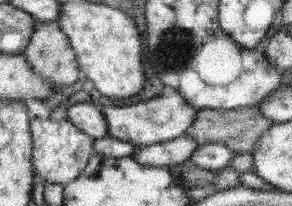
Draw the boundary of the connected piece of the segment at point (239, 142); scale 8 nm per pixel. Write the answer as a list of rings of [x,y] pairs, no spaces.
[[[258,104],[248,108],[235,108],[233,110],[209,110],[201,109],[197,111],[197,119],[191,123],[191,127],[185,131],[185,136],[197,140],[198,145],[218,143],[223,144],[237,154],[245,154],[252,151],[257,145],[259,137],[264,134],[273,124],[267,118]]]

